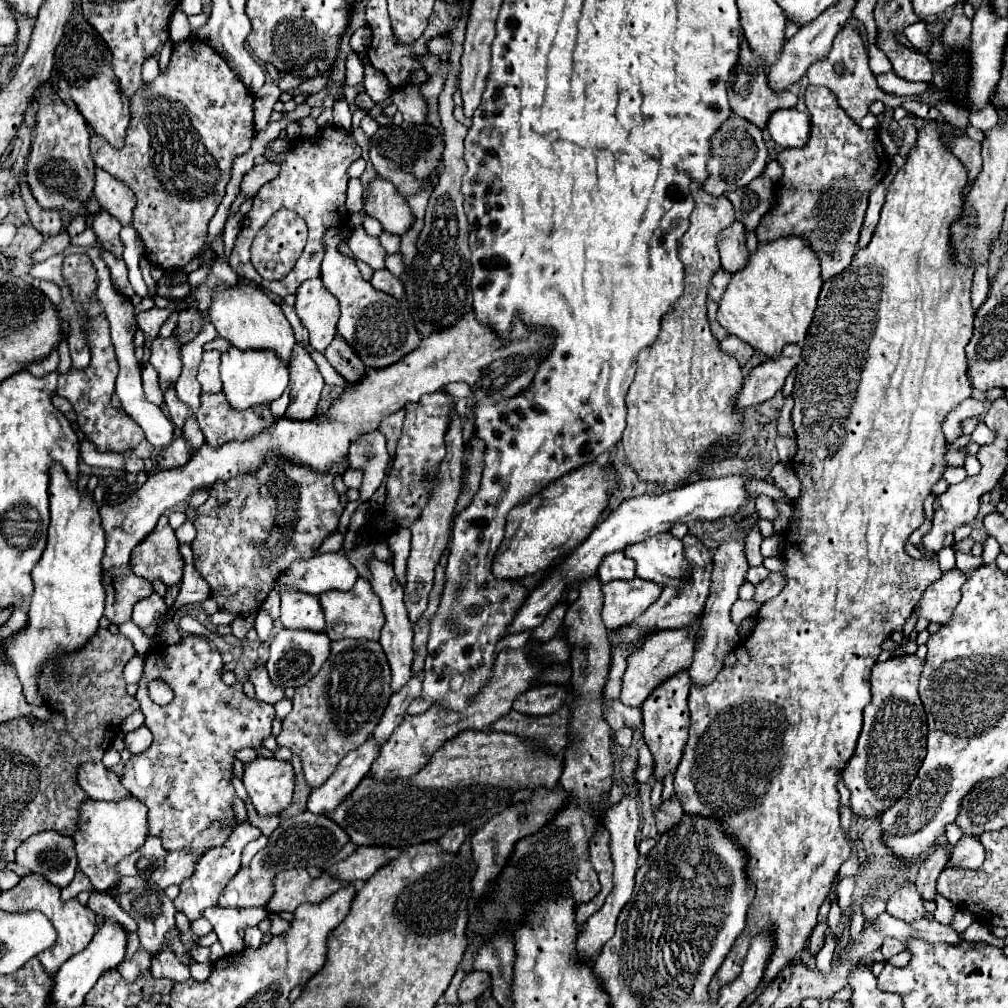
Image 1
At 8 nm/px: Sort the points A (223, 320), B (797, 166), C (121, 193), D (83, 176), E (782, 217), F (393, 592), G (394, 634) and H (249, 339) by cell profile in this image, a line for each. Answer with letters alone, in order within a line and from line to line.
A H
B E
C
D
F G

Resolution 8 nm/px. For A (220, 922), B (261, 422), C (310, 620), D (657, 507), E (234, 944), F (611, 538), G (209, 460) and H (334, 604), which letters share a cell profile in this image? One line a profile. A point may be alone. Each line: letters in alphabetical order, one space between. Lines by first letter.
A E
B
C
D F
G
H

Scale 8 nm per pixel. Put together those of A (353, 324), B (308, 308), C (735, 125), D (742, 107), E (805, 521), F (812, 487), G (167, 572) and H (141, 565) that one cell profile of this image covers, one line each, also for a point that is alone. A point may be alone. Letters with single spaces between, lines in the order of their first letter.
A
B
C
D
E F
G H

